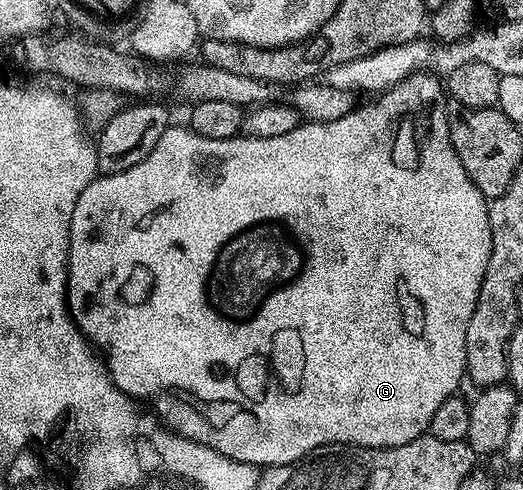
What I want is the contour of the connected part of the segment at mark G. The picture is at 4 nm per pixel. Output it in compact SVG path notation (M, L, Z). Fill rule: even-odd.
M417 72L414 76L408 76L402 82L398 82L393 88L386 92L381 92L375 97L373 104L361 103L352 109L350 114L342 118L334 118L334 122L302 122L290 134L282 134L278 138L250 138L243 134L234 137L233 140L215 140L214 138L202 138L202 134L195 132L190 126L176 128L170 126L158 138L158 146L138 162L138 166L130 166L130 170L121 172L109 172L97 175L96 179L89 182L86 190L78 194L78 202L74 202L74 214L70 218L70 230L68 231L68 287L66 295L68 298L68 310L72 313L72 320L84 333L89 344L98 349L107 369L112 374L112 381L116 388L122 390L135 398L137 401L145 402L149 400L153 404L155 415L162 418L163 423L171 428L177 436L184 436L188 440L193 440L199 444L204 444L207 448L213 448L218 454L222 454L231 460L246 462L273 468L275 464L289 464L295 460L302 459L306 454L310 454L315 448L320 448L323 444L353 444L363 448L393 448L402 446L414 438L425 435L430 426L430 418L434 418L434 410L446 402L446 398L457 395L461 391L460 383L466 380L466 326L470 326L470 314L474 314L474 306L478 302L478 290L482 286L482 278L486 274L486 262L490 262L490 218L488 217L489 201L474 186L474 182L469 178L467 170L462 166L454 146L450 142L450 130L448 129L448 105L446 100L440 104L440 96L446 92L444 84L436 88L440 82L435 75L427 72ZM264 216L288 216L288 220L296 220L295 241L300 245L304 256L312 256L308 263L308 272L304 276L296 276L296 284L292 288L284 288L264 312L260 312L260 320L252 320L252 324L228 324L228 320L220 320L220 316L212 316L208 312L208 304L204 304L204 292L200 292L200 284L204 284L204 272L208 272L208 264L212 264L212 256L216 256L216 248L236 232L236 228L244 228L244 224L252 224L252 220L264 220Z

